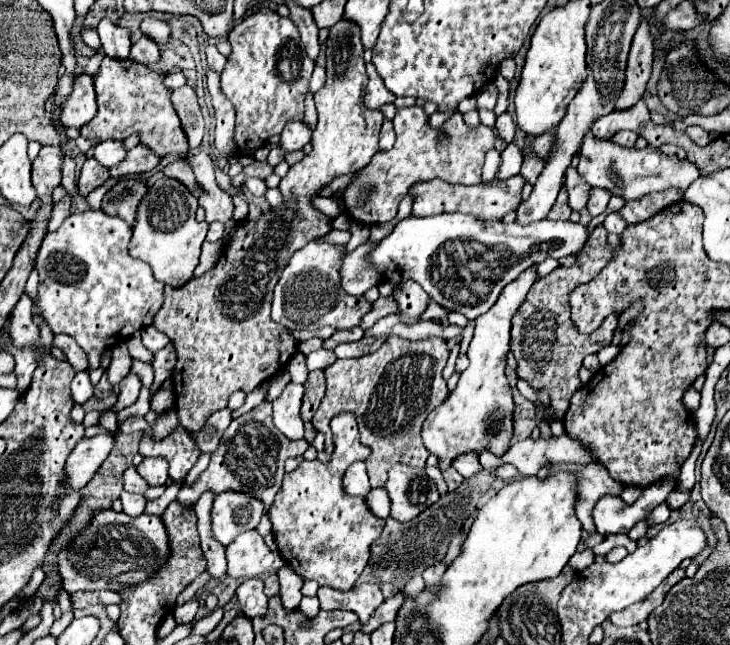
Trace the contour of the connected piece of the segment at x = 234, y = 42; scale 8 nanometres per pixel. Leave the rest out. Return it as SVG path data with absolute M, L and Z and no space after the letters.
M263 8L247 16L229 32L231 54L221 72L221 92L231 100L237 112L235 146L241 152L255 152L275 134L281 134L287 122L303 120L303 100L315 62L305 56L299 32L289 18Z

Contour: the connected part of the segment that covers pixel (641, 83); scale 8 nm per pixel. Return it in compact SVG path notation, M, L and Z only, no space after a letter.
M641 22L629 50L625 84L615 102L615 110L627 110L641 100L651 76L651 64L653 64L653 38L649 36L649 24Z

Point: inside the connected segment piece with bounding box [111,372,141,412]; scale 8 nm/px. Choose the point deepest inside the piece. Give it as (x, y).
(129, 388)

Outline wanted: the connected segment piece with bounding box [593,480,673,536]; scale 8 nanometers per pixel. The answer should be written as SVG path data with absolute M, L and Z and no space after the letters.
M663 480L661 484L653 484L653 488L645 488L645 492L641 494L641 498L633 504L633 506L627 506L621 498L617 496L603 496L595 508L593 508L593 522L595 522L595 528L597 528L597 534L601 536L609 536L609 534L627 534L639 520L643 520L655 506L659 506L667 494L673 490L673 480Z

